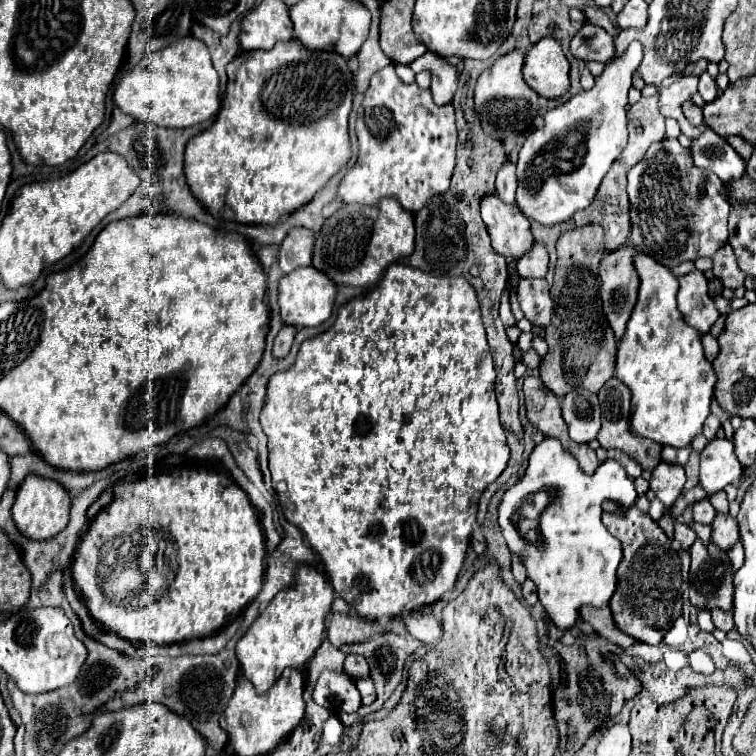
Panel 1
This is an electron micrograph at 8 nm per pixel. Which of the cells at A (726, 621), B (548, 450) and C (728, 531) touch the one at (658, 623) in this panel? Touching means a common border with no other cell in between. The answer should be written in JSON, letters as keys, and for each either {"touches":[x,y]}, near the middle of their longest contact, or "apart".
{"A":"apart","B":{"touches":[621,552]},"C":"apart"}

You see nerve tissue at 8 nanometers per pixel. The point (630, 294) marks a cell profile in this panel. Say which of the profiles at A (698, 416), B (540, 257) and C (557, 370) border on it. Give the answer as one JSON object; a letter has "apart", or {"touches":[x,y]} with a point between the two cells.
{"A":{"touches":[637,295]},"B":"apart","C":{"touches":[601,299]}}

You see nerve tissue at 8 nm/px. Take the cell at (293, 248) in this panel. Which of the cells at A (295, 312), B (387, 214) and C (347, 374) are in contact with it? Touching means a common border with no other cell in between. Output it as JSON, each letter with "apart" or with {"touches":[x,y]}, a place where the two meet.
{"A":{"touches":[296,268]},"B":{"touches":[312,249]},"C":"apart"}

